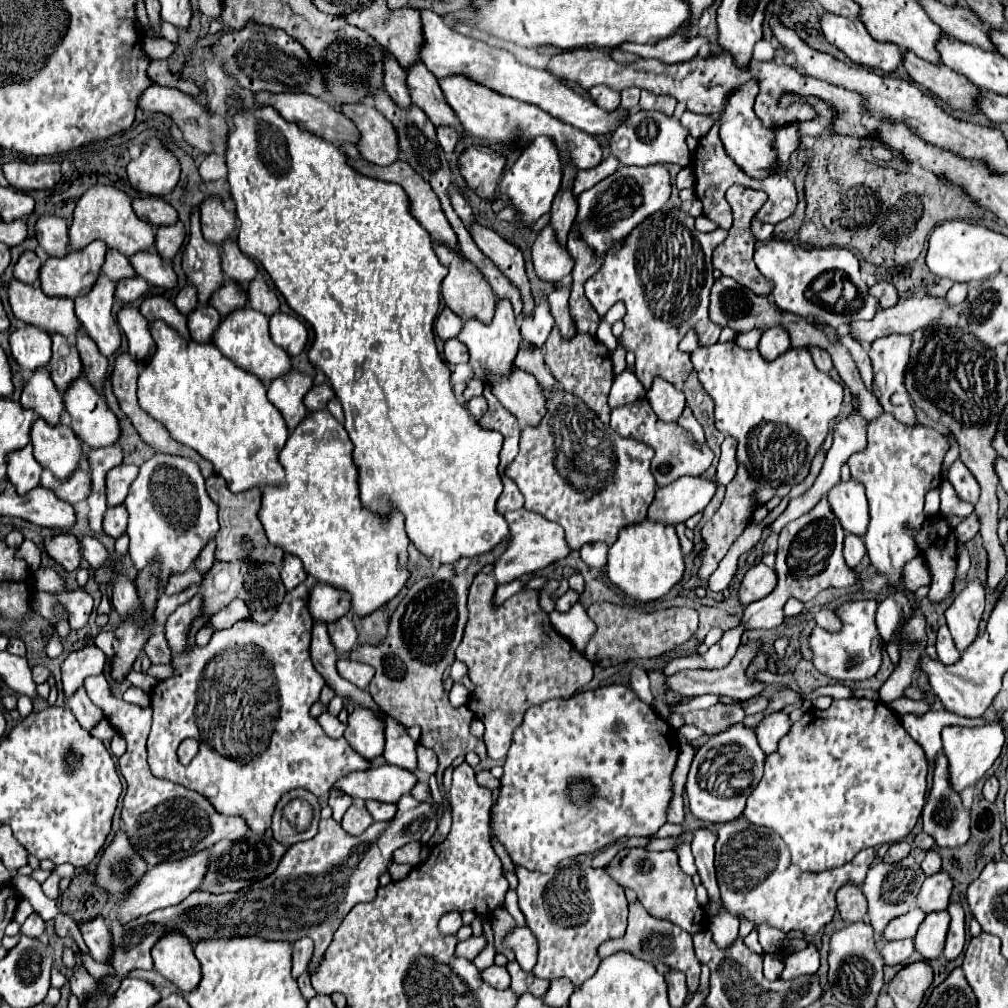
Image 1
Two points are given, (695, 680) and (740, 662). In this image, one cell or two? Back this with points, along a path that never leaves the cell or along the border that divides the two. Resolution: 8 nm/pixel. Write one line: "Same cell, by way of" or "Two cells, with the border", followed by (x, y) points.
Same cell, by way of (708, 677)

